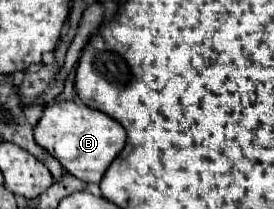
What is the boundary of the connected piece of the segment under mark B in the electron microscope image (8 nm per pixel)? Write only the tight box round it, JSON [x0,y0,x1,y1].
[33,102,127,182]

